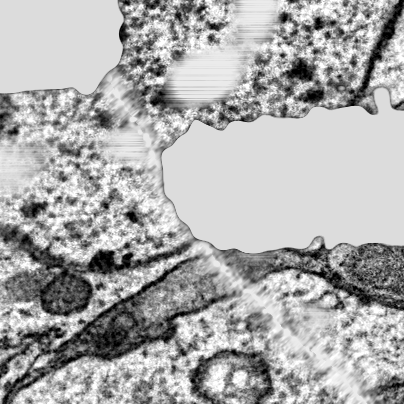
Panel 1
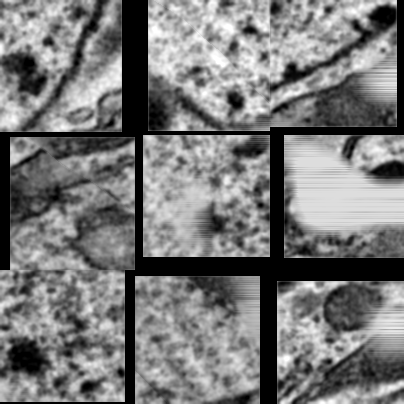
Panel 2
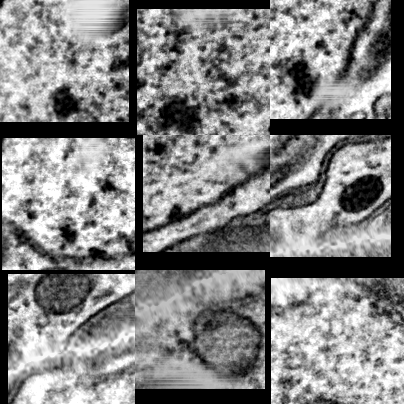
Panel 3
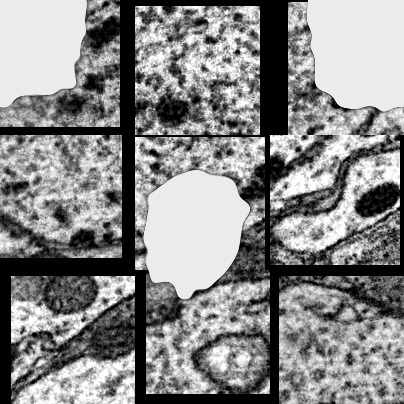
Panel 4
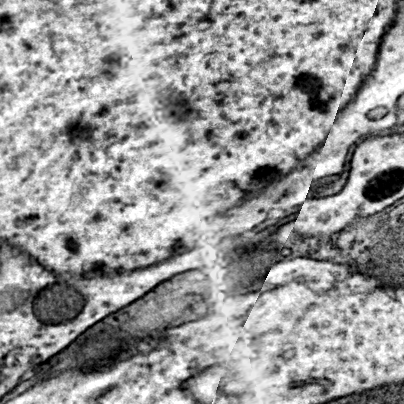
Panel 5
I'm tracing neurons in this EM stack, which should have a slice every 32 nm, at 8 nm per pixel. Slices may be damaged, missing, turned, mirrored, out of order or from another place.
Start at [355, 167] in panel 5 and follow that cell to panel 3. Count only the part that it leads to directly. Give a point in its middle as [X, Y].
[364, 174]

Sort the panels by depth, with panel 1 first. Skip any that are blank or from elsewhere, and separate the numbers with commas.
1, 4, 5, 2, 3

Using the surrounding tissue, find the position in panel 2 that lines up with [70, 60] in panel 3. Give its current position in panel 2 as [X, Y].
[214, 180]

